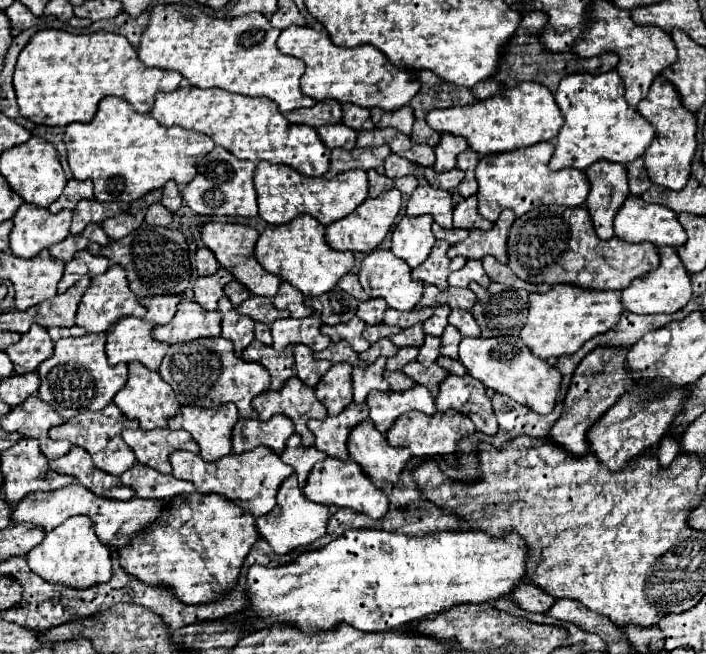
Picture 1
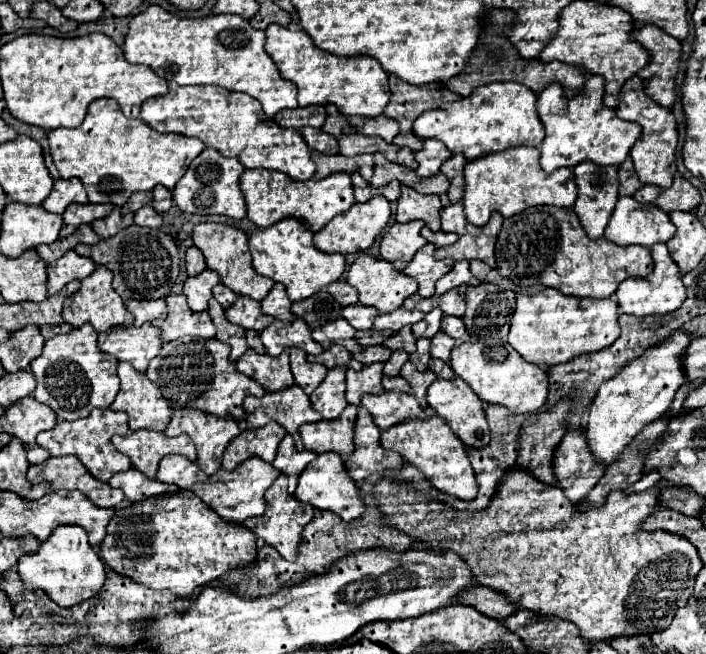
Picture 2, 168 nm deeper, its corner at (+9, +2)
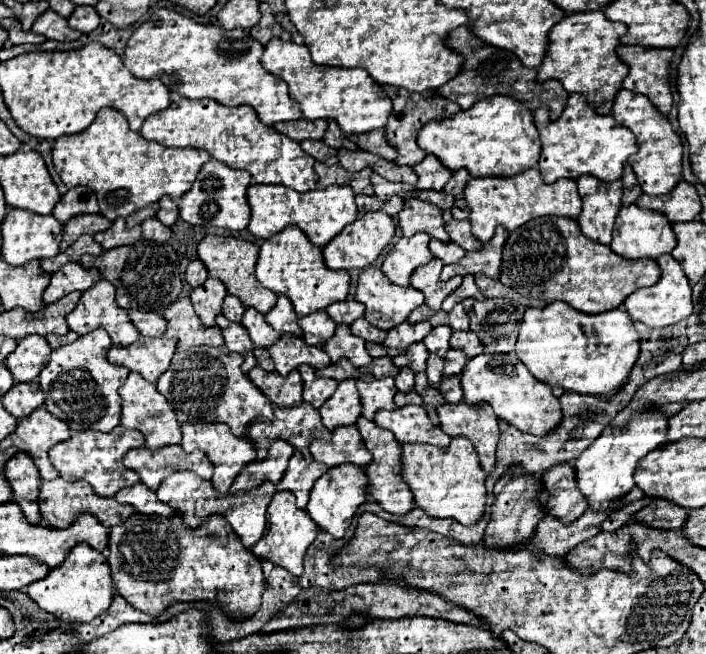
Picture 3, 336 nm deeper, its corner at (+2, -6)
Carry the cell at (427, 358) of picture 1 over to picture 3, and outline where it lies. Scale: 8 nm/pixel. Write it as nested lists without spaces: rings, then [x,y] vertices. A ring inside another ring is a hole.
[[[429,355],[425,373],[429,377],[429,383],[433,383],[433,387],[439,387],[441,379],[443,379],[443,359],[437,355]]]

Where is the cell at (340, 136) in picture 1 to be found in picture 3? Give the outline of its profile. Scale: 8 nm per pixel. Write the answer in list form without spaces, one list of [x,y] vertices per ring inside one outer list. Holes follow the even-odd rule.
[[[307,139],[307,141],[301,141],[299,145],[313,159],[317,159],[317,161],[321,161],[325,165],[337,165],[337,151],[331,149],[329,145],[325,145],[323,141],[311,141],[311,139]]]

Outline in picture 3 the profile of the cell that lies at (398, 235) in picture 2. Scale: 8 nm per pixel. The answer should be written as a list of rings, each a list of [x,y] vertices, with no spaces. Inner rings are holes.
[[[415,233],[413,237],[401,237],[397,245],[387,253],[381,271],[395,285],[409,285],[411,273],[433,259],[429,251],[429,235]]]

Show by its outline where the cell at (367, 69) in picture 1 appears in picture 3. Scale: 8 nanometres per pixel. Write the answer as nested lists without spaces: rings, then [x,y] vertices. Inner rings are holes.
[[[271,39],[261,55],[263,69],[281,77],[289,85],[289,95],[299,103],[305,119],[333,119],[343,133],[367,133],[385,127],[391,115],[391,99],[365,69],[337,69],[315,65],[305,45]]]

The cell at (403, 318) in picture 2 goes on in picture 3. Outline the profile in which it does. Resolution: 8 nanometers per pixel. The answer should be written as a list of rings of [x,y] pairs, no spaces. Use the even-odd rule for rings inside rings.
[[[423,321],[423,323],[417,323],[417,325],[411,325],[411,323],[401,323],[399,327],[393,327],[391,331],[387,331],[387,337],[383,341],[385,347],[395,347],[395,349],[407,349],[409,345],[413,343],[419,343],[423,341],[423,337],[431,331],[431,323],[429,321]]]

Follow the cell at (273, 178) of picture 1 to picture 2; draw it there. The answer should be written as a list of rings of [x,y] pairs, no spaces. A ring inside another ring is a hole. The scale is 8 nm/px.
[[[246,169],[240,177],[240,189],[246,197],[248,219],[258,227],[270,227],[286,217],[296,217],[310,227],[310,231],[320,231],[328,221],[336,215],[348,211],[354,205],[354,191],[350,183],[350,175],[334,173],[326,179],[308,179],[296,181],[280,171],[266,169]]]

